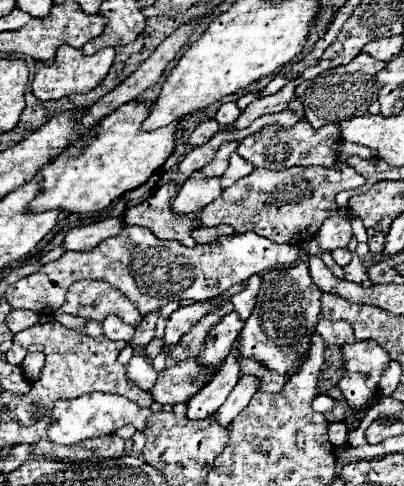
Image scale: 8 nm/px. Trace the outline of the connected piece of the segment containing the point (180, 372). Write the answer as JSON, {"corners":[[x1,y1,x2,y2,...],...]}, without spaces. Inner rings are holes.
{"corners":[[184,360,172,368,166,368,162,374,158,374,158,382,152,390,152,396,160,404,180,404,188,402,196,392,200,392,202,386,210,382,210,378,218,370,202,368,198,366,198,360]]}

